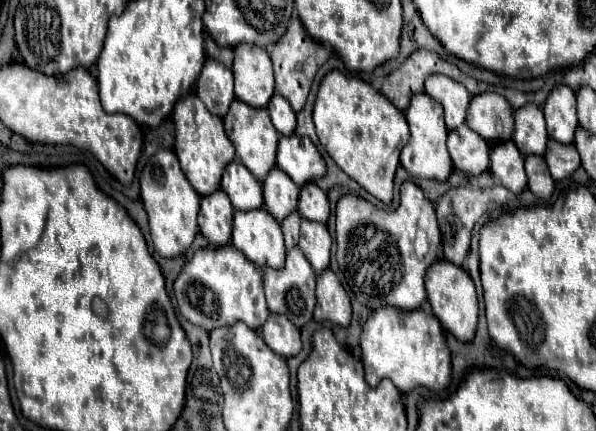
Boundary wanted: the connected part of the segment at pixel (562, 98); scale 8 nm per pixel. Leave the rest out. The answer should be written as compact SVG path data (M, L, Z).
M557 85L547 95L543 113L545 113L549 137L559 143L573 143L573 133L577 129L575 91L567 85Z

